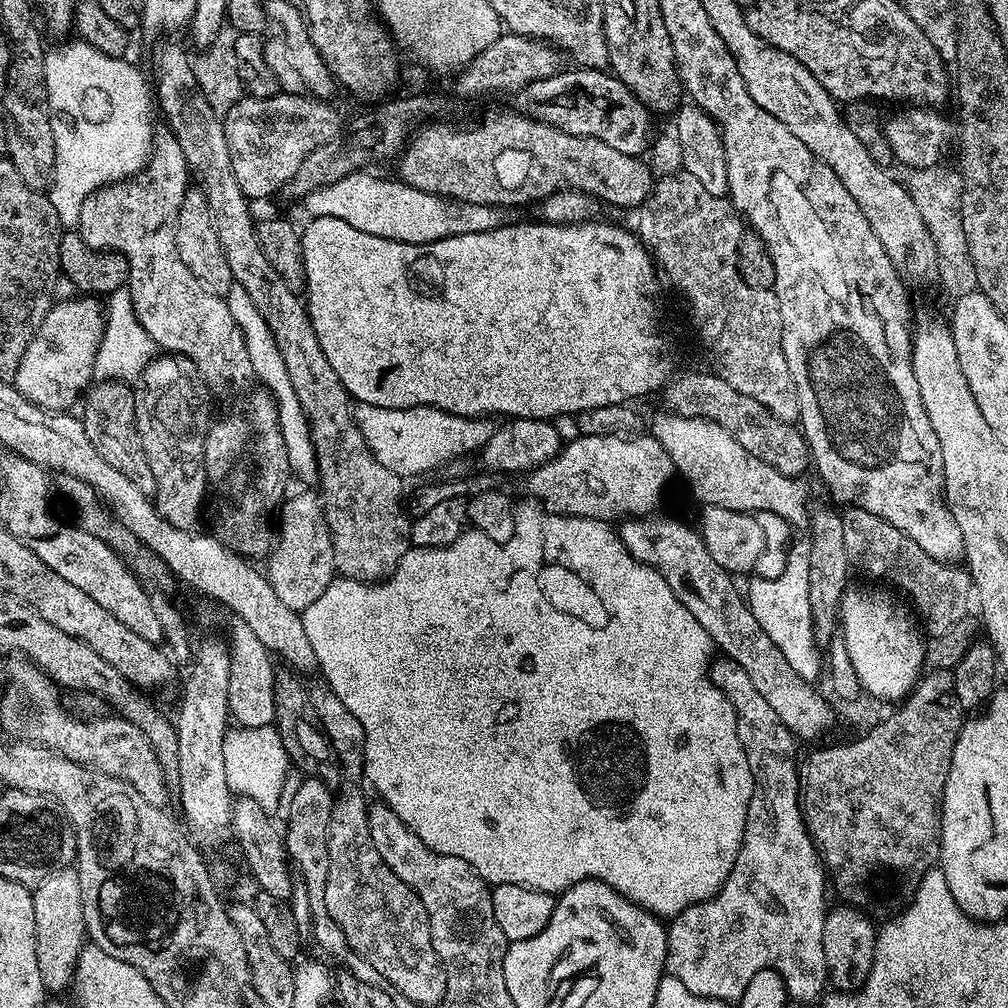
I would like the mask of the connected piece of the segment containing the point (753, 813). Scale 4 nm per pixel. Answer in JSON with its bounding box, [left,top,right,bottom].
[664,658,830,1005]

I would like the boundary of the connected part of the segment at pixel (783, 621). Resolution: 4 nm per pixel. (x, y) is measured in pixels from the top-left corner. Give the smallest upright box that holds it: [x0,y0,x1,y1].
[746,541,822,682]

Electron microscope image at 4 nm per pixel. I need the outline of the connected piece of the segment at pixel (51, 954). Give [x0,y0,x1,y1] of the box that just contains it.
[34,867,85,994]

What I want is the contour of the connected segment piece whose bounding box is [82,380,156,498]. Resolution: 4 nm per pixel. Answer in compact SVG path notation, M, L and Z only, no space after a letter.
M119 380L93 383L82 400L84 429L94 450L98 450L98 454L102 454L102 458L106 458L106 462L110 462L114 470L122 470L122 474L126 474L126 478L130 478L130 482L134 482L134 486L142 490L142 494L152 498L156 495L156 479L142 450L142 442L136 429L136 398L133 389L128 387L127 383Z

